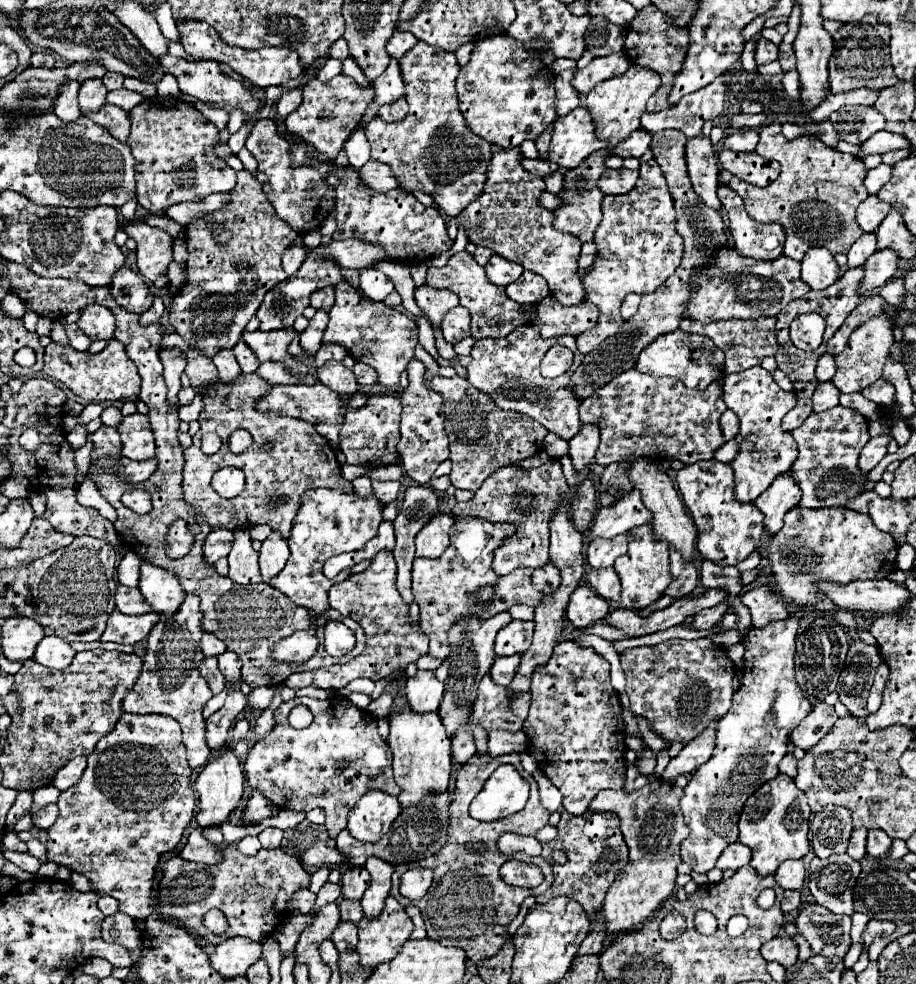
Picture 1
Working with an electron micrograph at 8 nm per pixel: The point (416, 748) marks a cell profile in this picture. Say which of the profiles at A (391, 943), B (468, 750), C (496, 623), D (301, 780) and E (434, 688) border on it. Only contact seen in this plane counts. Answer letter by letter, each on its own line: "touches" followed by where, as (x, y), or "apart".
A: apart
B: touches (450, 750)
C: touches (443, 725)
D: touches (392, 768)
E: touches (414, 709)

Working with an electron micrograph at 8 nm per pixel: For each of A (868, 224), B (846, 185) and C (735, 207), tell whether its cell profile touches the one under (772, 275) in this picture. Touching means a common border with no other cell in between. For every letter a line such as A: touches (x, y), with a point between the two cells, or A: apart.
A: apart
B: touches (791, 257)
C: touches (753, 257)

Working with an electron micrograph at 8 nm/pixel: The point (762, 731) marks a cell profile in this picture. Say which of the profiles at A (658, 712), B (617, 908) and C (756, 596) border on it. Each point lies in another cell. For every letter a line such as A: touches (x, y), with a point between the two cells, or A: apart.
A: touches (728, 709)
B: touches (685, 823)
C: touches (770, 621)

